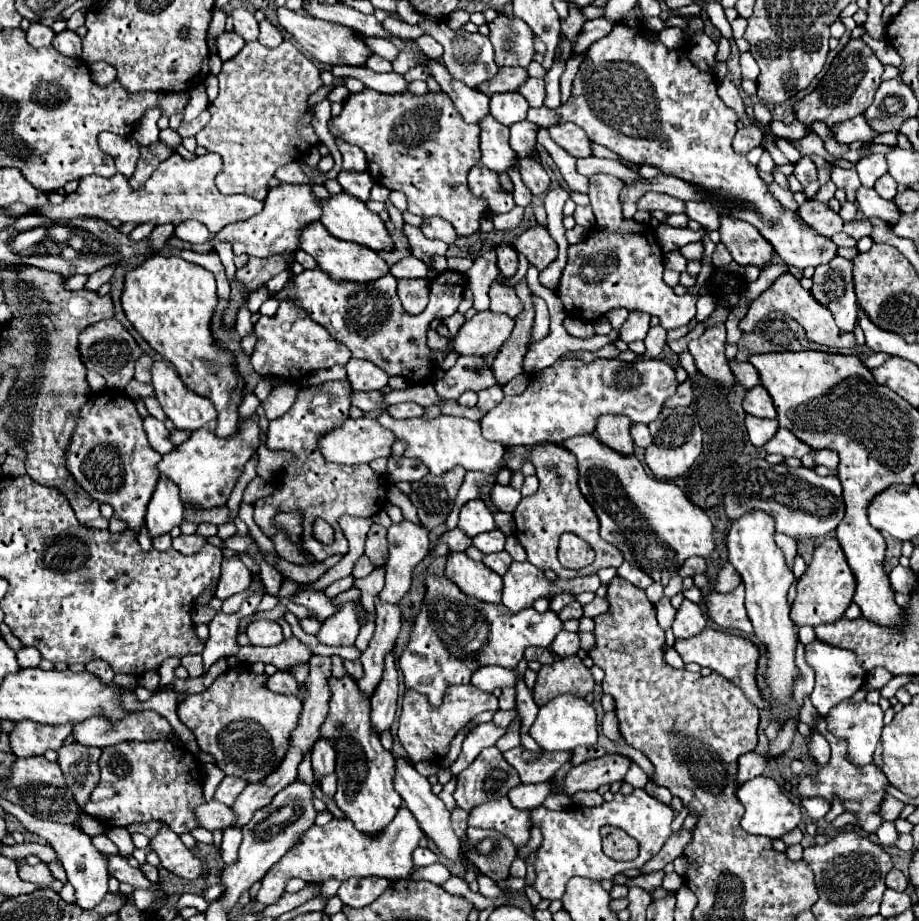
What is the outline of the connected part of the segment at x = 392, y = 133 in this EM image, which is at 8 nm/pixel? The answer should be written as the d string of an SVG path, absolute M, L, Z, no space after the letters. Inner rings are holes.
M374 89L352 93L344 101L342 113L330 121L330 131L334 137L360 147L366 153L368 173L374 183L392 191L402 191L408 197L410 213L420 215L422 219L438 215L446 219L458 235L474 235L480 231L480 217L490 209L484 199L472 195L466 179L468 171L480 161L480 127L466 123L444 91L428 91L422 97L408 91L388 95Z

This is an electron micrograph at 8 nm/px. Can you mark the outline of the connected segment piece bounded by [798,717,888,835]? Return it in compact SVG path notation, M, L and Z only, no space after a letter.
M822 717L816 721L816 727L830 741L830 745L832 745L832 759L830 759L828 765L816 767L816 775L814 777L800 777L798 793L804 795L804 797L824 797L828 801L832 801L832 795L834 793L840 795L846 811L858 813L860 825L856 825L854 829L862 829L868 835L876 833L876 829L882 825L882 817L880 817L878 811L880 811L880 803L882 803L882 799L886 795L884 793L884 787L886 787L888 779L884 777L884 773L874 763L872 765L866 765L864 769L848 763L846 757L844 757L844 741L836 741L836 737L832 737L832 733L828 733Z

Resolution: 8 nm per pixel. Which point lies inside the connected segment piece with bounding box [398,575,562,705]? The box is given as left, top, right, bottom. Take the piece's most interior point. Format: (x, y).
(428, 665)

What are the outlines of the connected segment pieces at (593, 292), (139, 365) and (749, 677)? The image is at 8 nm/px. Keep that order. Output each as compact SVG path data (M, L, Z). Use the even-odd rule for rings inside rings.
M602 173L592 175L588 181L588 197L596 215L596 225L586 233L580 243L568 247L568 263L556 289L568 315L596 321L606 311L624 307L628 311L638 309L660 317L660 325L664 329L688 325L696 315L698 297L710 295L708 283L700 287L698 295L688 291L686 295L678 297L672 287L668 287L662 279L664 255L654 239L654 229L622 215L622 207L618 201L622 181L614 175Z
M142 355L136 361L136 375L134 375L134 379L142 381L142 383L148 383L148 365L152 365L152 357L150 355Z
M704 629L702 633L698 633L698 637L690 637L690 639L676 639L674 643L676 651L682 655L684 663L698 663L700 667L708 667L712 671L716 671L718 675L726 677L728 681L732 681L734 685L738 685L746 697L760 709L768 709L770 705L764 701L758 685L756 685L756 669L758 669L758 657L760 651L758 647L744 639L744 637L736 637L736 635L728 635L724 631L718 629Z

